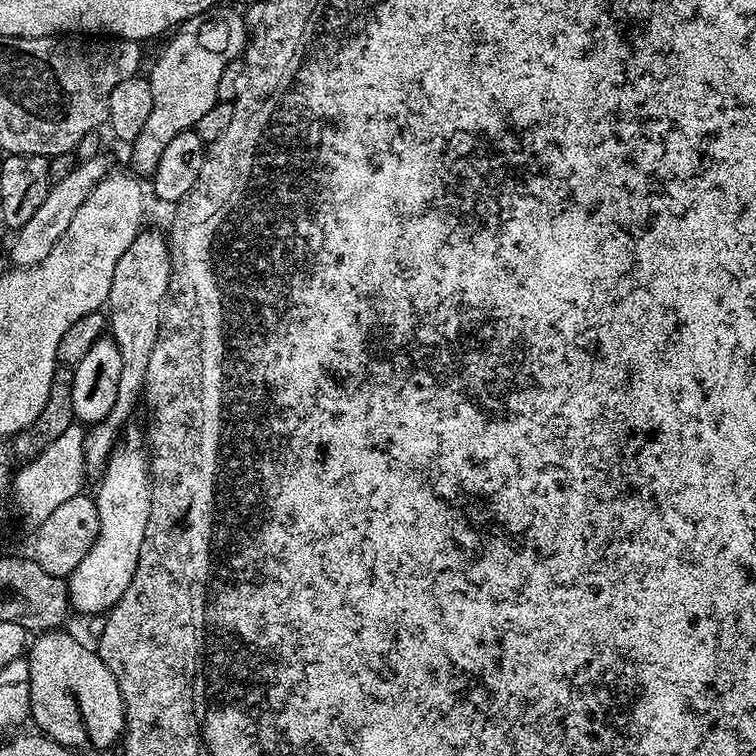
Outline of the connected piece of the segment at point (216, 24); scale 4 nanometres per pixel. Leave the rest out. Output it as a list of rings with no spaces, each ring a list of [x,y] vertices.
[[[217,6],[206,12],[199,12],[179,25],[163,41],[164,49],[157,54],[152,69],[146,72],[153,94],[153,109],[147,115],[141,133],[130,144],[130,168],[137,177],[151,177],[166,146],[170,146],[170,142],[178,138],[178,134],[193,131],[202,117],[217,105],[218,82],[222,79],[222,70],[226,70],[230,62],[241,59],[248,46],[245,17],[235,7],[232,8]]]

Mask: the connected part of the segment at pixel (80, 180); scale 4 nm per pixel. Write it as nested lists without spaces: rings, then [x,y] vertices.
[[[101,154],[89,160],[79,161],[76,168],[62,182],[51,185],[46,196],[37,205],[34,214],[27,219],[26,224],[15,229],[13,236],[16,237],[12,240],[13,261],[11,262],[15,267],[33,268],[38,262],[42,262],[42,258],[46,258],[46,254],[50,254],[50,250],[54,250],[54,242],[58,242],[58,238],[66,234],[74,214],[78,214],[78,206],[82,206],[82,202],[90,198],[94,186],[98,186],[98,182],[102,182],[102,178],[108,175],[110,165],[106,156]]]

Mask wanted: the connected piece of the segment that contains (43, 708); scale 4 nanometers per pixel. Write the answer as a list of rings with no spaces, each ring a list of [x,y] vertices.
[[[64,631],[41,632],[27,649],[26,659],[30,670],[28,710],[31,723],[36,723],[43,735],[67,748],[108,748],[124,735],[122,690],[118,690],[118,682],[114,674],[110,674],[106,662],[102,662],[99,651],[95,647],[87,648],[82,641],[75,640],[70,633]]]

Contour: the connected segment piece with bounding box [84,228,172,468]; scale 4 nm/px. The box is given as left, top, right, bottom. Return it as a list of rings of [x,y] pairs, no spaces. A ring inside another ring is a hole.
[[[143,229],[134,242],[126,248],[114,270],[114,282],[108,295],[106,316],[108,330],[122,354],[122,373],[118,380],[118,393],[114,407],[107,418],[91,425],[85,431],[85,451],[92,452],[92,462],[103,467],[117,447],[120,433],[129,423],[128,418],[134,404],[143,397],[146,371],[149,369],[150,354],[157,341],[163,316],[164,301],[167,299],[169,279],[172,277],[171,245],[167,237],[156,230]]]

